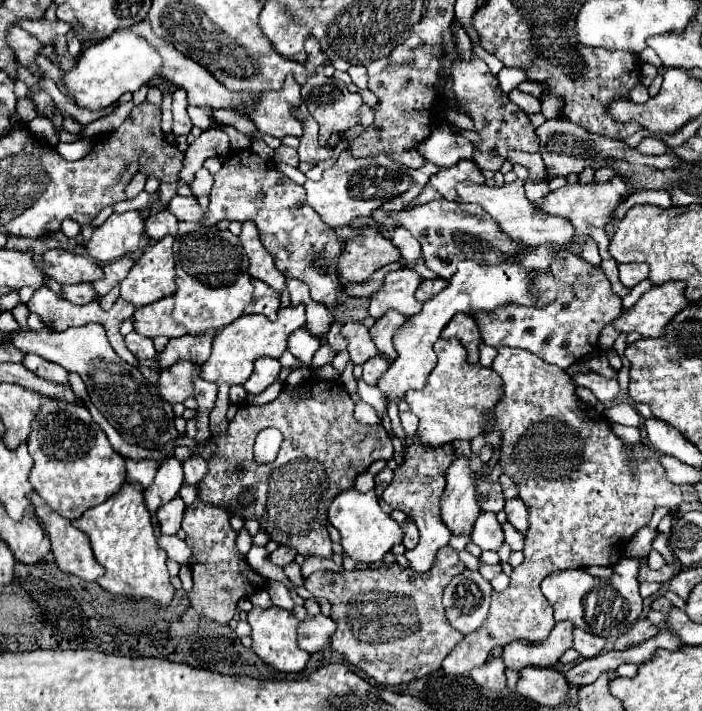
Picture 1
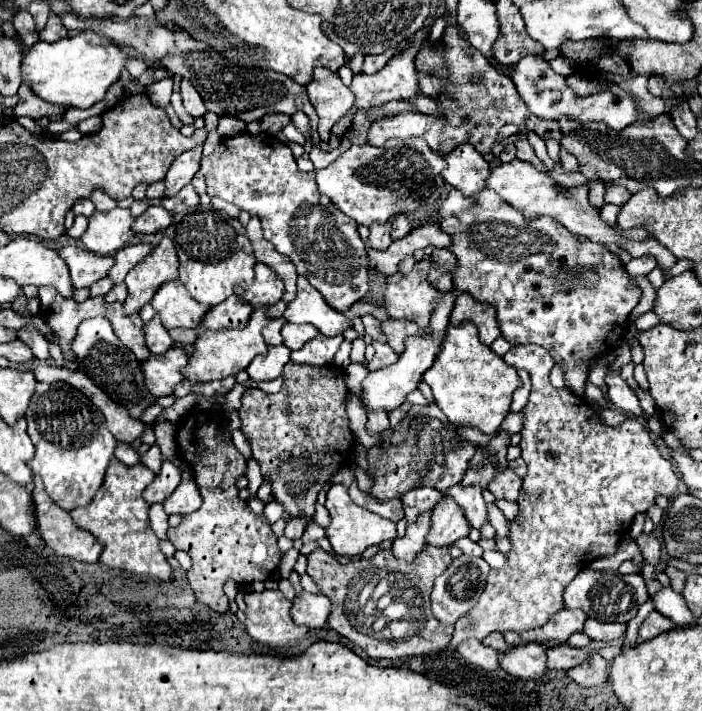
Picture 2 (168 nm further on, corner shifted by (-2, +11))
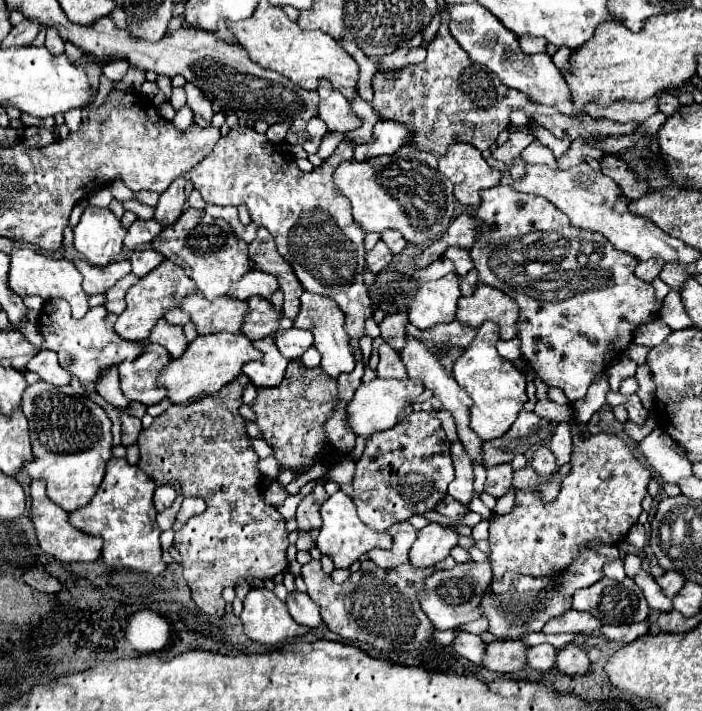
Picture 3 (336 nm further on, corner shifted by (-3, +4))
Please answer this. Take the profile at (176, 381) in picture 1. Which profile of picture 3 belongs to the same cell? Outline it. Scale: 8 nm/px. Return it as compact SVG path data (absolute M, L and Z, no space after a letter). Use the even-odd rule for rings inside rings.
M159 344L144 347L141 357L119 365L121 389L131 401L143 405L155 405L165 397L165 389L159 385L159 371L171 361L171 355Z

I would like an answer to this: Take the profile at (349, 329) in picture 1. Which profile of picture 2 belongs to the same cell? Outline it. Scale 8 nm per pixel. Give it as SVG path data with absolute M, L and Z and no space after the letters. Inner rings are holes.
M366 314L366 316L362 316L362 322L364 322L364 328L366 328L366 334L368 336L372 336L378 342L386 342L386 336L384 336L384 332L380 328L380 322L374 316Z

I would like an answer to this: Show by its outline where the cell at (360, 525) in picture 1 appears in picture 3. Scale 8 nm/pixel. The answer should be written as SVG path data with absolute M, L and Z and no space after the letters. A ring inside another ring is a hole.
M337 491L335 495L331 495L323 505L321 505L321 519L323 519L323 527L319 531L317 537L317 549L323 555L329 555L335 563L335 567L351 567L351 563L355 563L363 553L381 547L381 549L389 549L393 545L391 535L387 531L373 531L371 527L367 527L355 513L355 505L353 499L347 497L343 491Z

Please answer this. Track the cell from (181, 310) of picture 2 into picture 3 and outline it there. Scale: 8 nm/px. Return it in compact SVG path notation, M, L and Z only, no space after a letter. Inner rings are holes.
M191 293L181 299L179 309L189 313L191 323L195 325L199 335L211 335L219 331L241 333L243 315L249 311L247 303L229 299L227 295L215 301L207 301L199 293Z

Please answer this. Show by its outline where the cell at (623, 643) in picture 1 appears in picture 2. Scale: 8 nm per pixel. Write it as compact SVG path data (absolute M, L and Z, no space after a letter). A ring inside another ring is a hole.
M650 612L648 614L648 618L644 620L644 624L640 626L640 642L644 642L644 640L650 640L650 638L654 638L654 636L658 636L658 634L662 634L662 632L668 632L668 630L674 630L676 628L676 624L672 622L672 620L668 620L666 616L662 616L660 612Z

